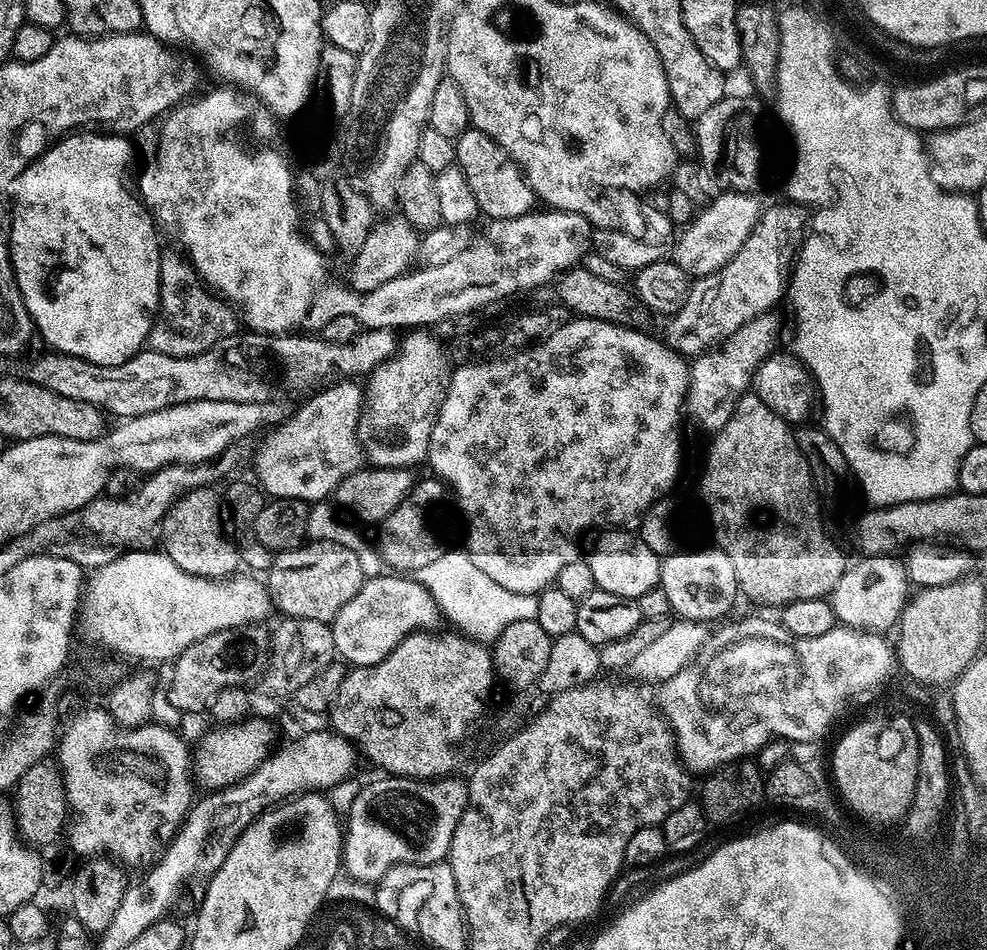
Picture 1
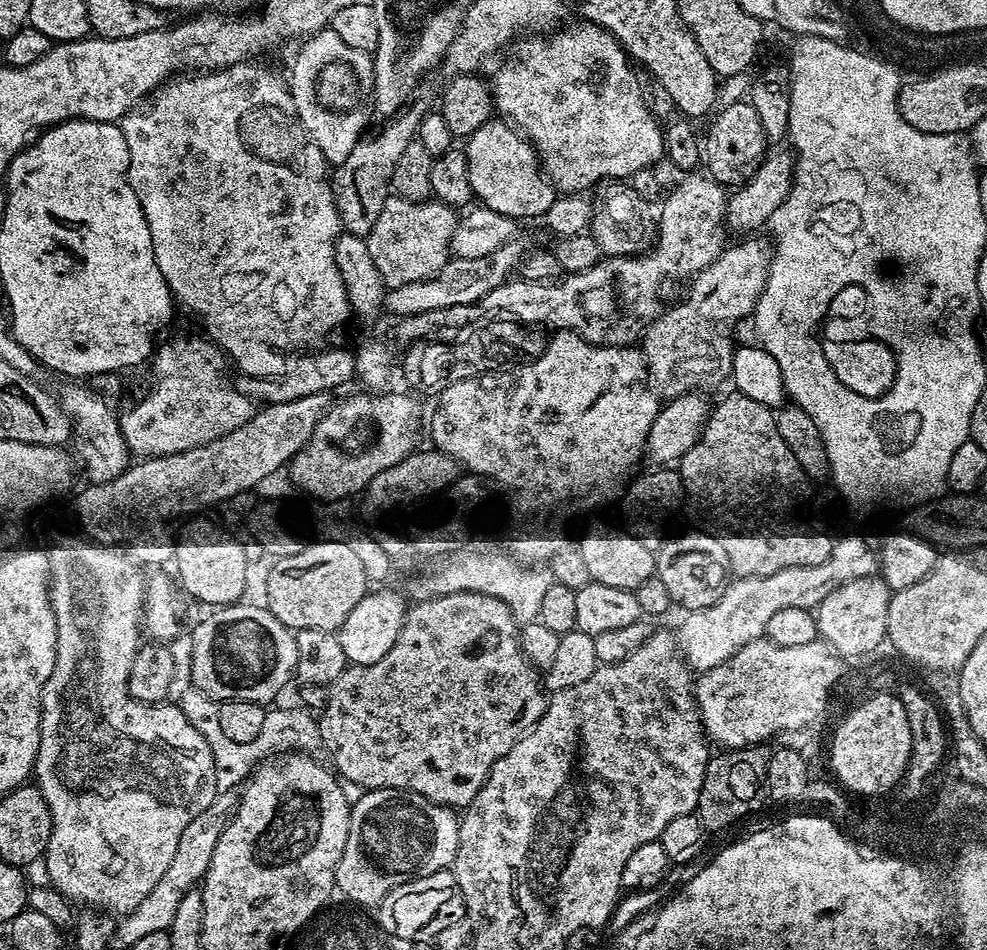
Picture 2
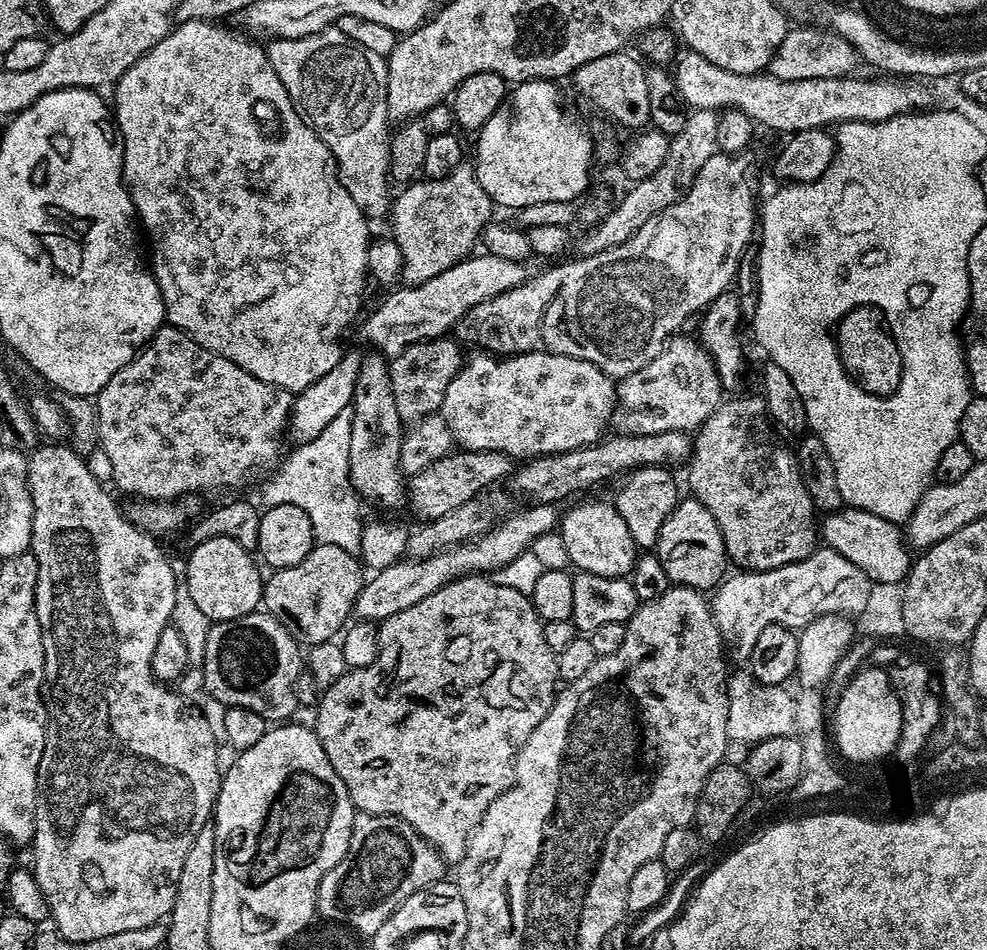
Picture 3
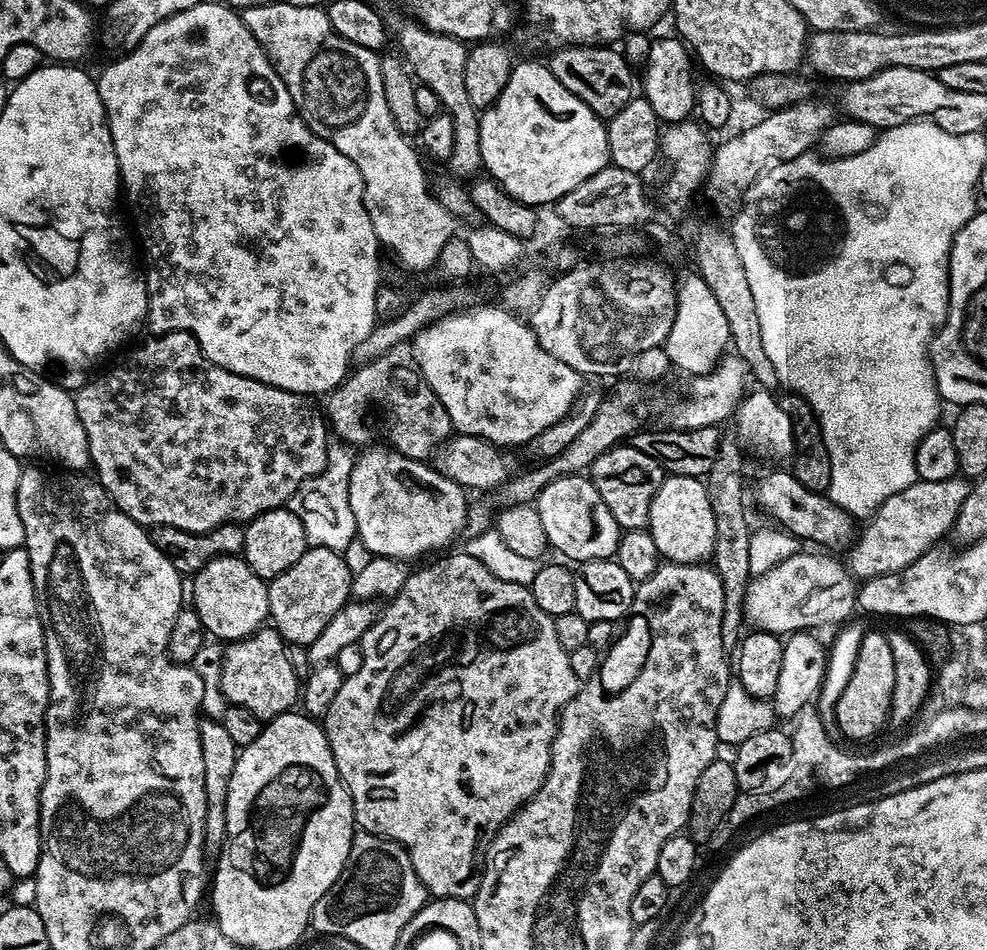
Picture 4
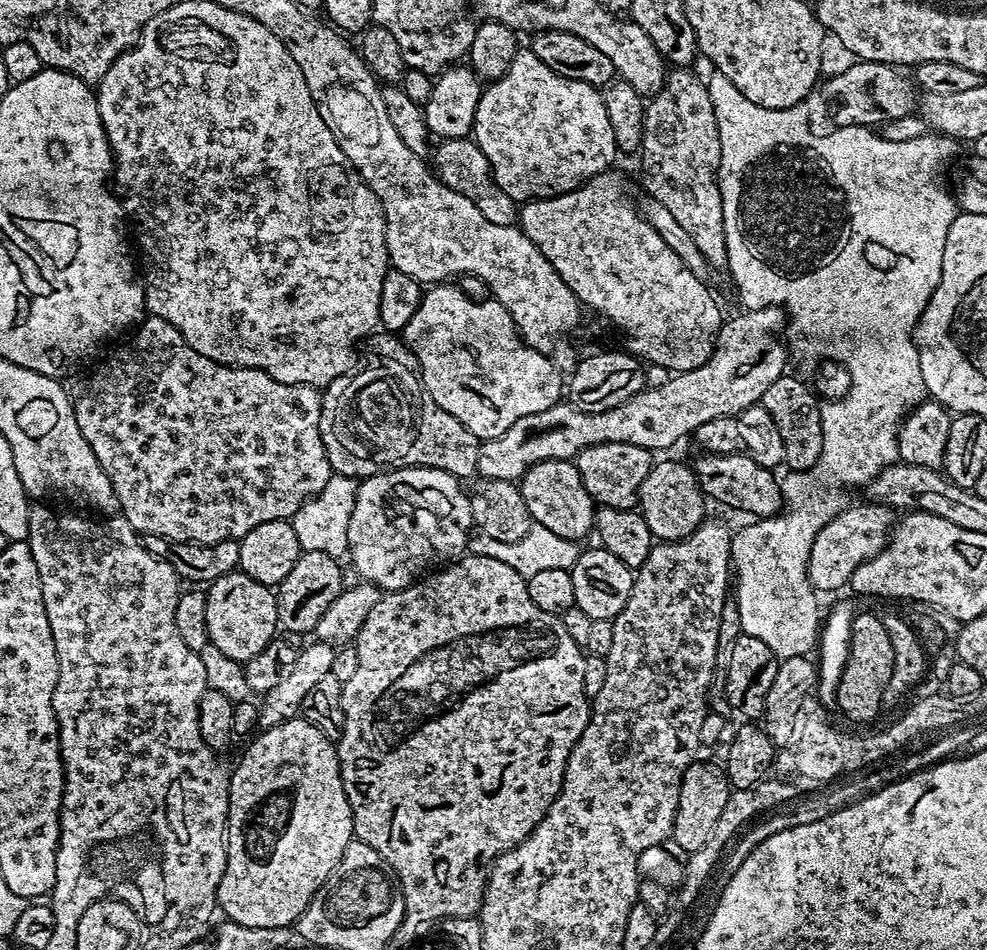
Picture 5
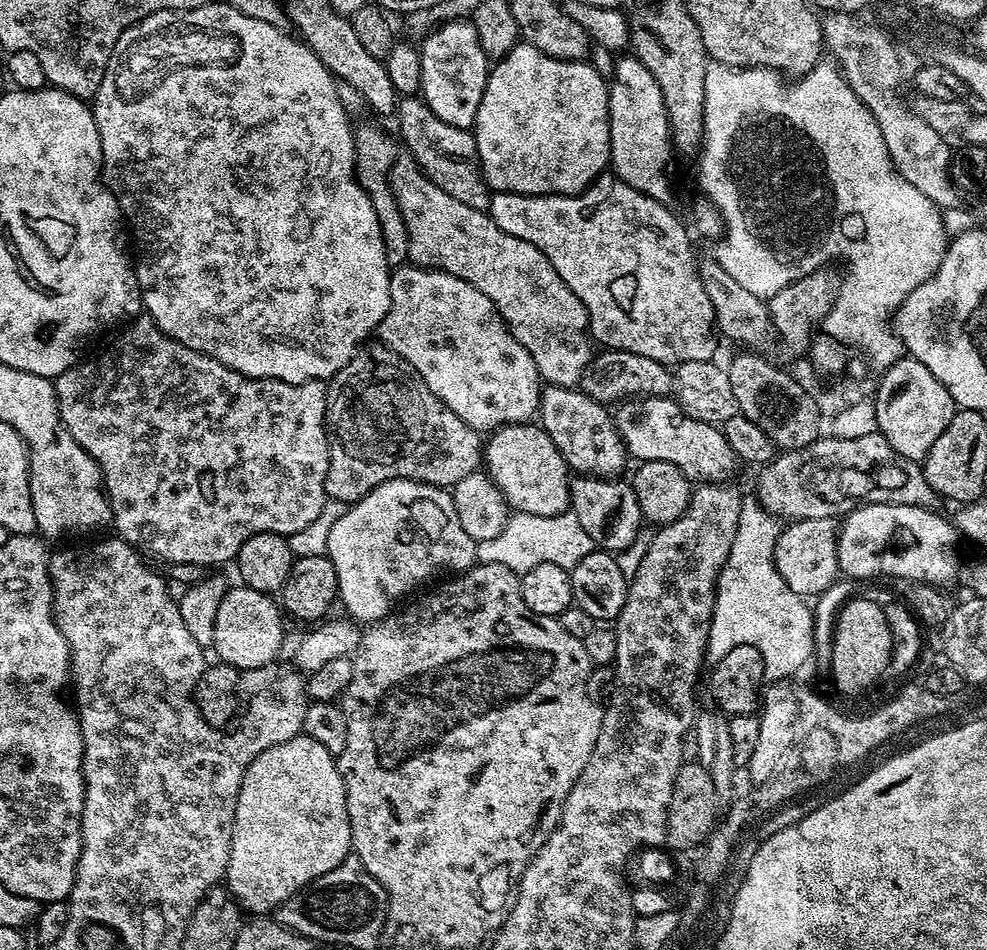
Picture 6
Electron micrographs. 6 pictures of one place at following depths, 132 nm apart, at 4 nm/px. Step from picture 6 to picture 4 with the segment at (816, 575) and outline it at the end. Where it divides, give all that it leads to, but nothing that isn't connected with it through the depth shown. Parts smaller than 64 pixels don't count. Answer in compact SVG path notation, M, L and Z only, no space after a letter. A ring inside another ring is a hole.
M957 478L946 482L926 482L917 479L906 490L888 498L880 508L872 513L868 524L859 529L854 543L847 549L846 567L857 581L872 580L875 576L885 576L906 570L922 554L937 547L949 531L953 531L962 504L970 491L967 479Z

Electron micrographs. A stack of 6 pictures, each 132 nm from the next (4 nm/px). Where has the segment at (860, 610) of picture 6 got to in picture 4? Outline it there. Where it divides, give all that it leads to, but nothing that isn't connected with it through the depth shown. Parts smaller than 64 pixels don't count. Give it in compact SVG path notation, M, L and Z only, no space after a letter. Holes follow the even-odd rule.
M868 630L862 638L858 649L857 661L854 663L853 674L850 682L841 694L837 704L837 724L842 728L842 734L849 741L868 740L876 736L884 728L884 723L889 723L892 714L892 695L894 694L894 653L890 650L890 642L882 631Z

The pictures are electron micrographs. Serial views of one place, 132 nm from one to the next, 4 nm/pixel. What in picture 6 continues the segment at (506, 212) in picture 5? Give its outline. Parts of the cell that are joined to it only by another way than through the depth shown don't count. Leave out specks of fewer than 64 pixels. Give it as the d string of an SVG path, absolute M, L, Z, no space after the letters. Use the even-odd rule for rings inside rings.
M419 95L403 97L397 103L394 113L395 120L397 126L400 127L401 137L399 136L399 139L402 144L402 139L404 139L404 144L408 147L407 155L415 160L417 168L428 179L435 182L442 190L446 190L446 194L450 194L450 198L458 198L458 202L466 202L466 206L471 208L487 209L490 189L484 180L483 172L480 171L480 155L476 137L469 129L450 126L450 122L442 122L442 118L438 118L438 114L434 114L434 110L430 110L430 106L424 103Z

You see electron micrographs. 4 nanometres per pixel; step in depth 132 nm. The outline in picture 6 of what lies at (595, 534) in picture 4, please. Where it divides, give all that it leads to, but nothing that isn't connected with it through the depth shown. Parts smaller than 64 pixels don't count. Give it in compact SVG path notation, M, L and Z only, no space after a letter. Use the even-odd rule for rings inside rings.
M539 423L505 424L503 428L495 429L483 445L482 460L488 475L506 498L509 509L539 516L556 516L569 511L569 466Z

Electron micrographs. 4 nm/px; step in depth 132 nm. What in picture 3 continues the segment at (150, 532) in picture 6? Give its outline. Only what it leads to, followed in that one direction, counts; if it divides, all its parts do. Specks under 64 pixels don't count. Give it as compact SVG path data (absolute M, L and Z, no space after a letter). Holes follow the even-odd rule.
M161 326L94 398L95 439L112 467L113 482L122 491L141 500L172 502L191 492L236 488L247 482L248 475L263 477L271 473L285 451L284 436L286 440L293 399L293 393L286 389L262 382L234 362L206 350L181 328Z

